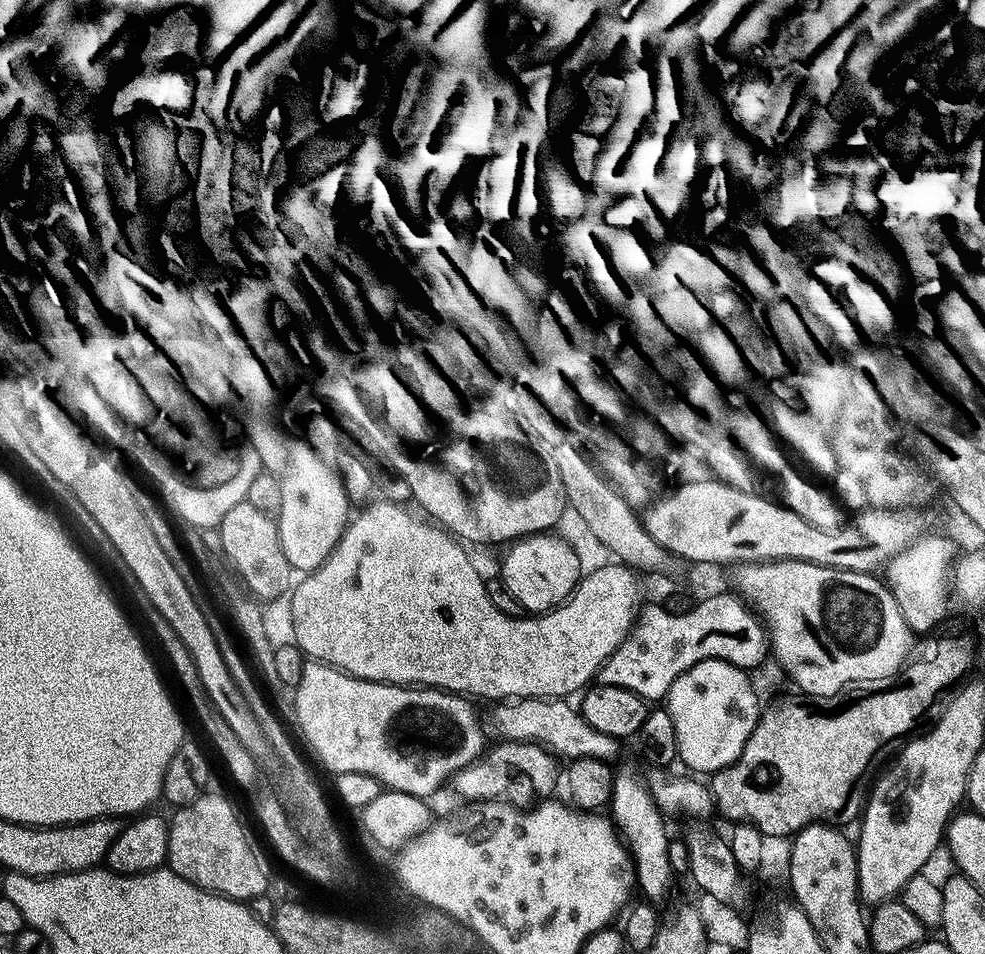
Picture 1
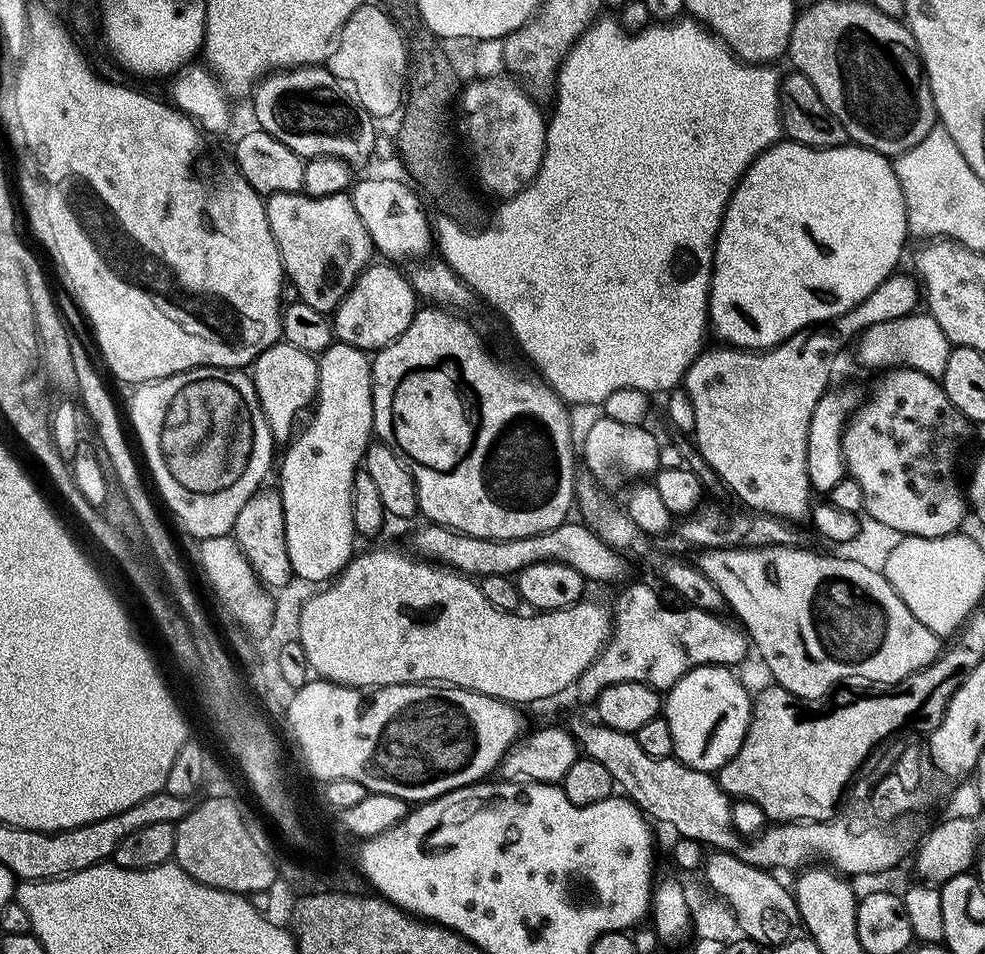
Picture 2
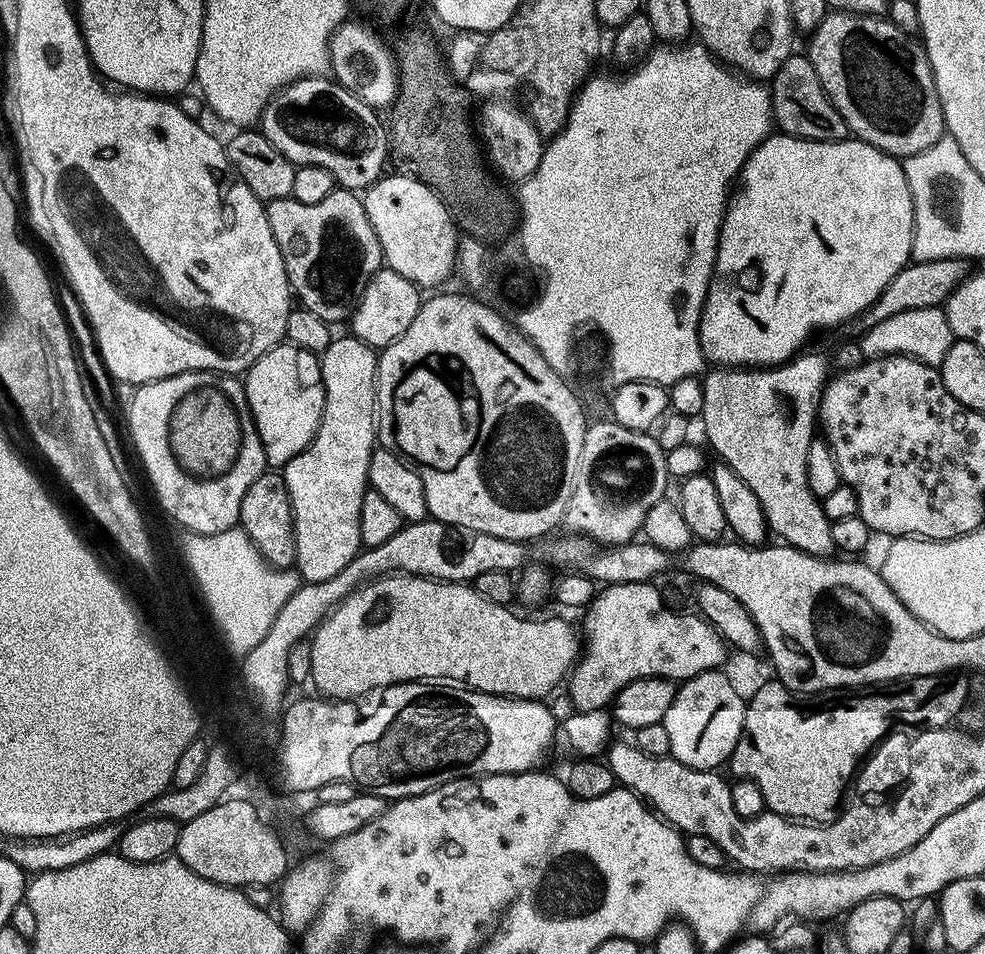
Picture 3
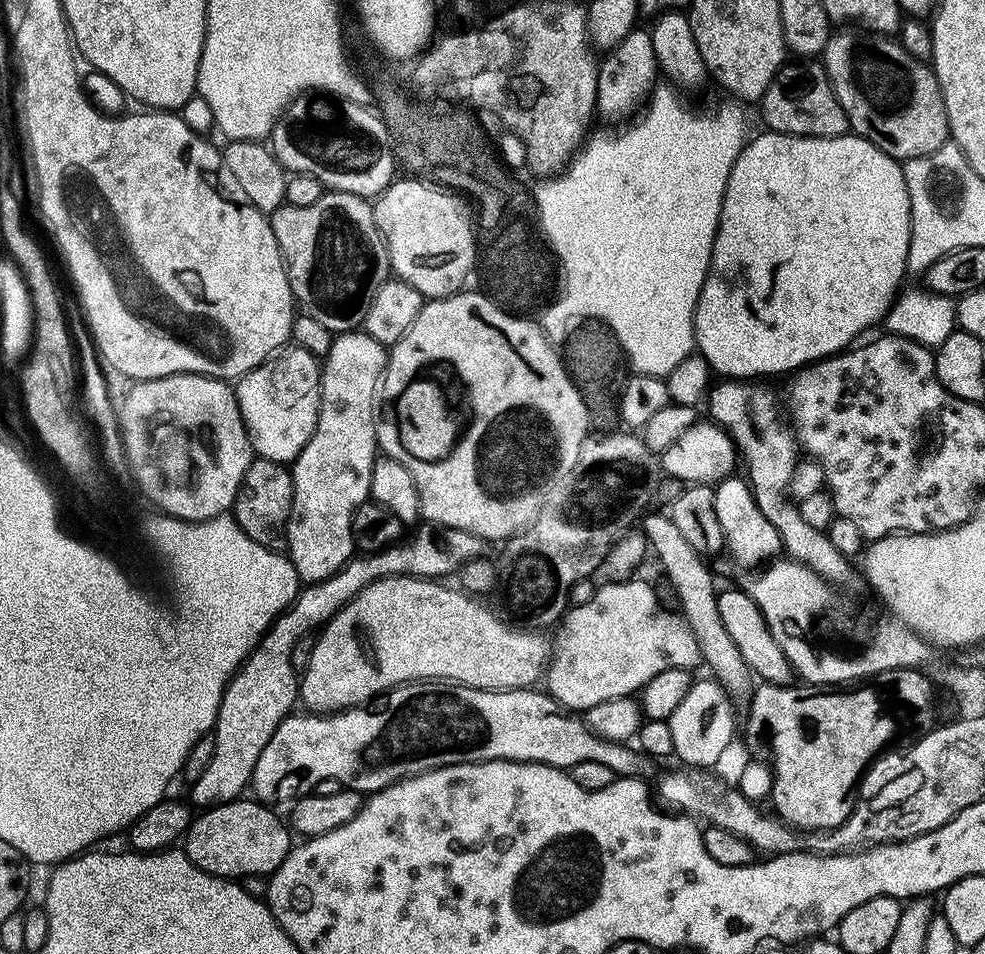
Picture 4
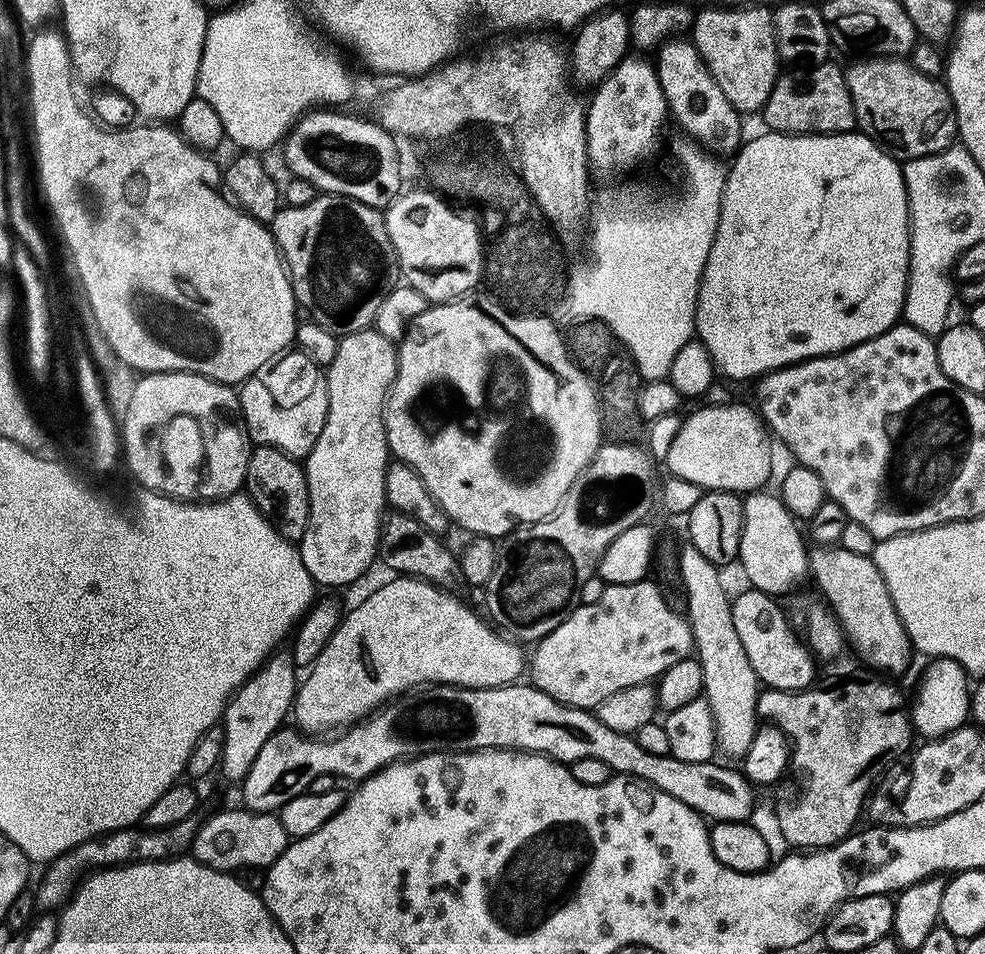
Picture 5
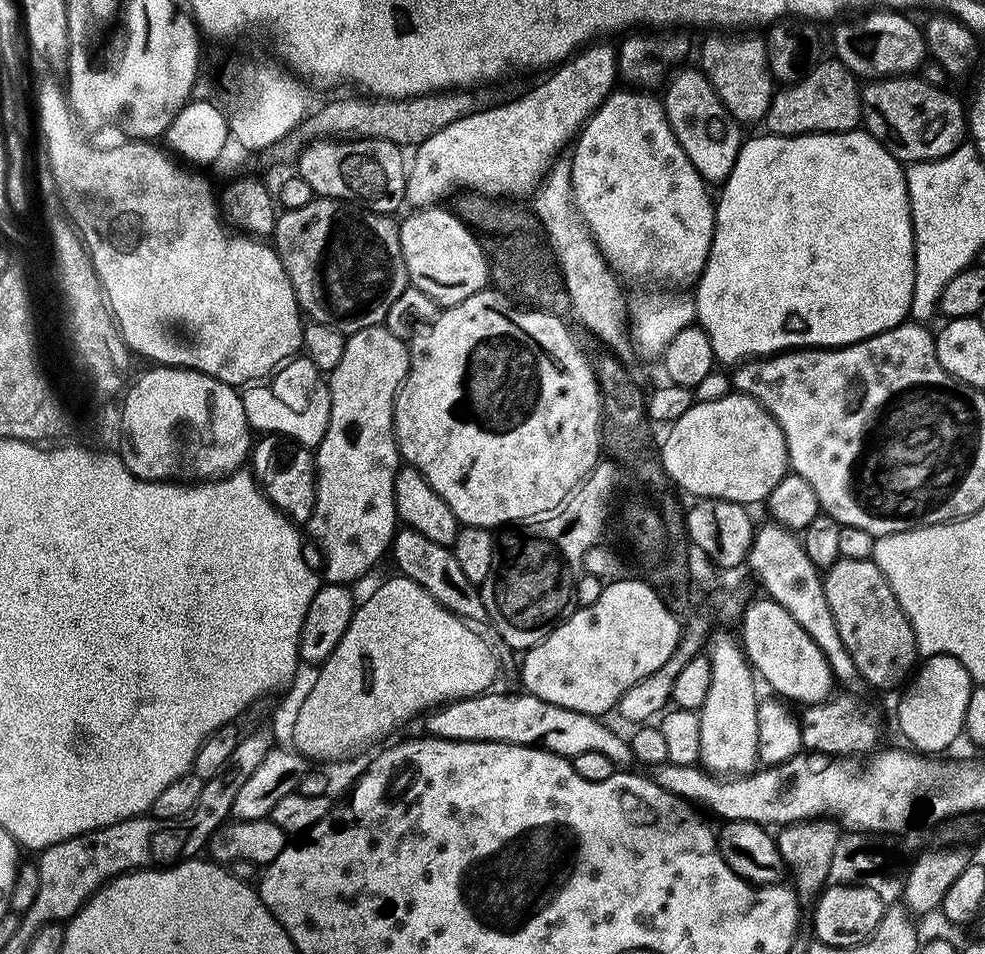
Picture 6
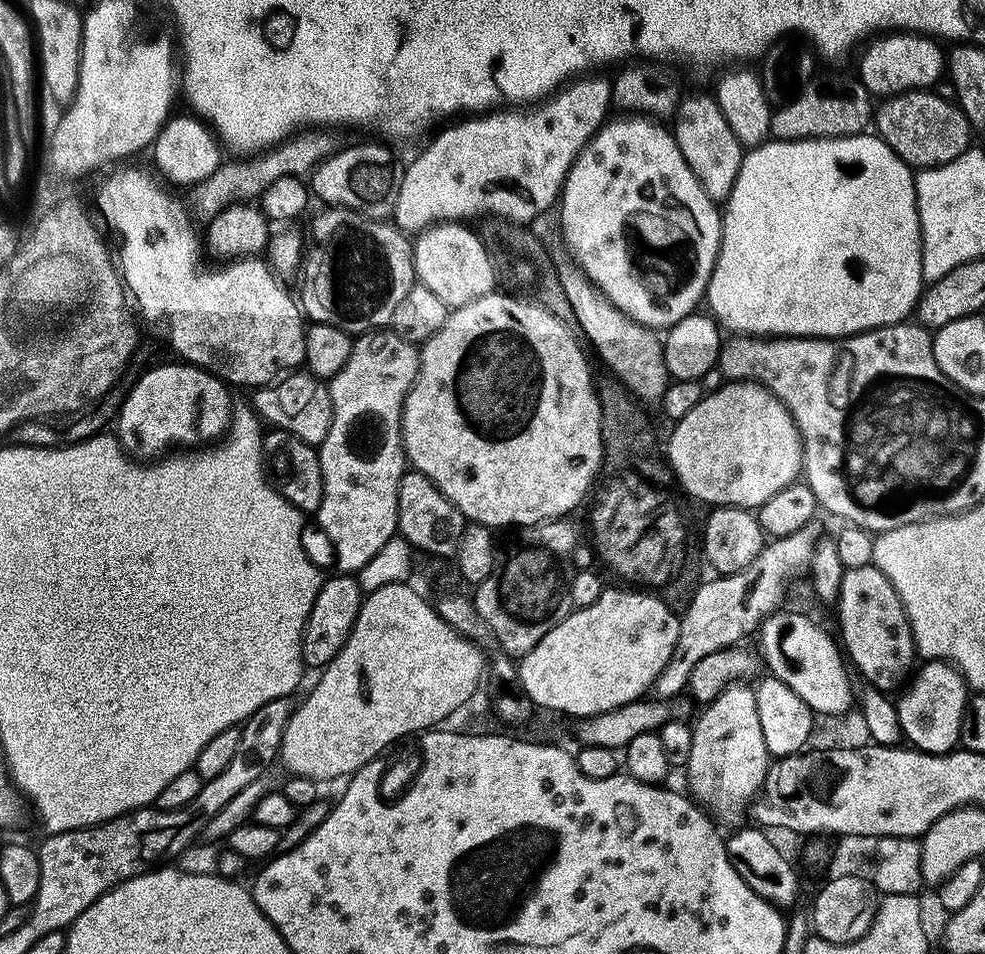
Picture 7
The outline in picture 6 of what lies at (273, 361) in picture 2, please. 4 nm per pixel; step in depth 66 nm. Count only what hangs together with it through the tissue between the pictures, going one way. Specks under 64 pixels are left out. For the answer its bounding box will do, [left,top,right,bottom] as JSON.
[243,358,330,450]

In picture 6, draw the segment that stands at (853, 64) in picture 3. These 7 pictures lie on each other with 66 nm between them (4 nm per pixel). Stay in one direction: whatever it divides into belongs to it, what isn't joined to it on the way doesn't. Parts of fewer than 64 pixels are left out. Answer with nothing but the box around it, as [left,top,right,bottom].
[860,75,966,164]

